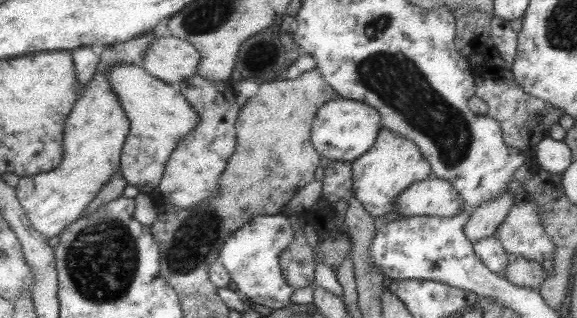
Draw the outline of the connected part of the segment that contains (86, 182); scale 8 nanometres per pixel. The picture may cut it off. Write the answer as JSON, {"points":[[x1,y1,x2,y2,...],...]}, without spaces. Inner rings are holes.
{"points":[[153,29,131,40,107,45,101,50,101,62,95,78,91,80,91,86,81,90,79,101,67,119,63,165,51,172,20,177,16,191,28,214,27,218,31,226,48,239,59,237,67,227,79,221,103,187,120,172,123,150,130,136,131,120,126,110,123,110,119,96,111,88,110,72,120,62,137,64,141,58,144,60,156,38,157,30]]}

